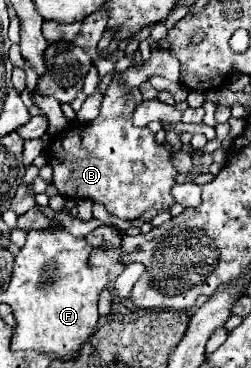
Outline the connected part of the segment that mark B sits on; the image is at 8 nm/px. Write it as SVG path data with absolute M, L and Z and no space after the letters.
M116 76L108 86L100 114L94 122L88 124L88 128L86 124L84 130L68 128L62 138L56 138L56 156L50 156L50 164L54 168L54 184L64 198L92 198L102 202L110 214L126 216L126 220L132 220L132 216L140 216L146 210L170 210L174 204L172 186L176 168L172 166L172 156L168 154L166 146L158 146L154 142L154 134L148 128L136 128L132 124L132 112L142 102L142 94L138 88L118 84L118 78L120 76Z

